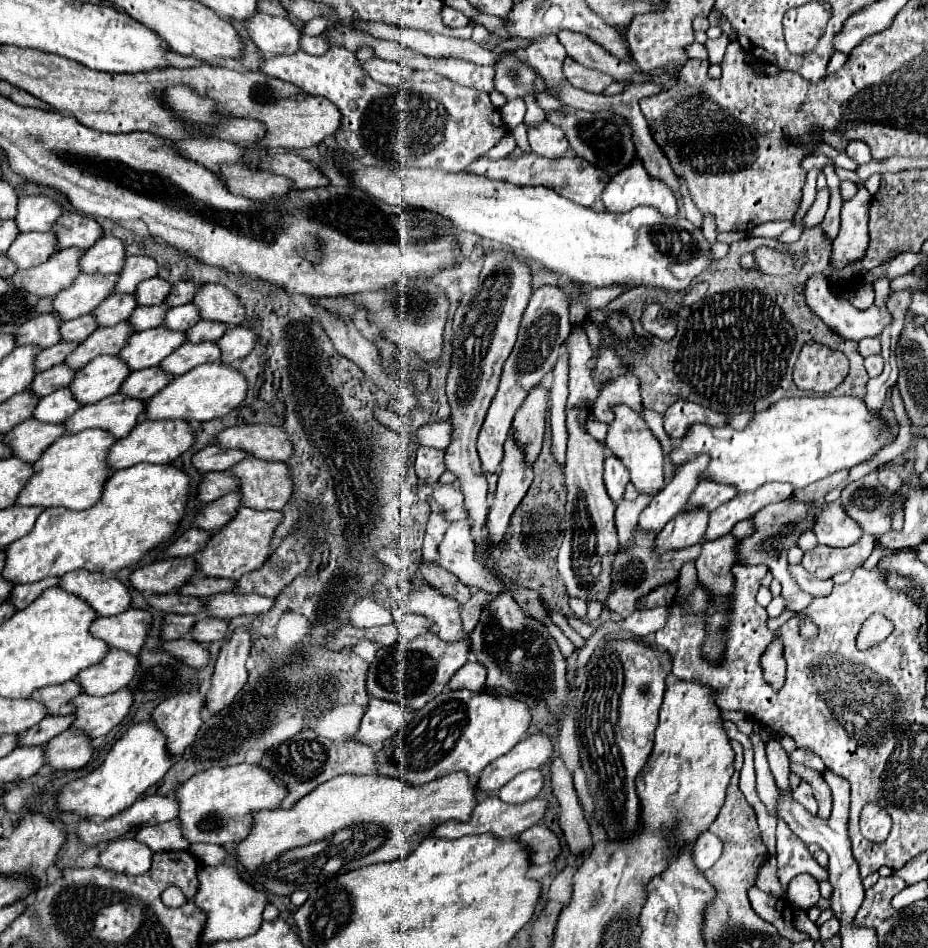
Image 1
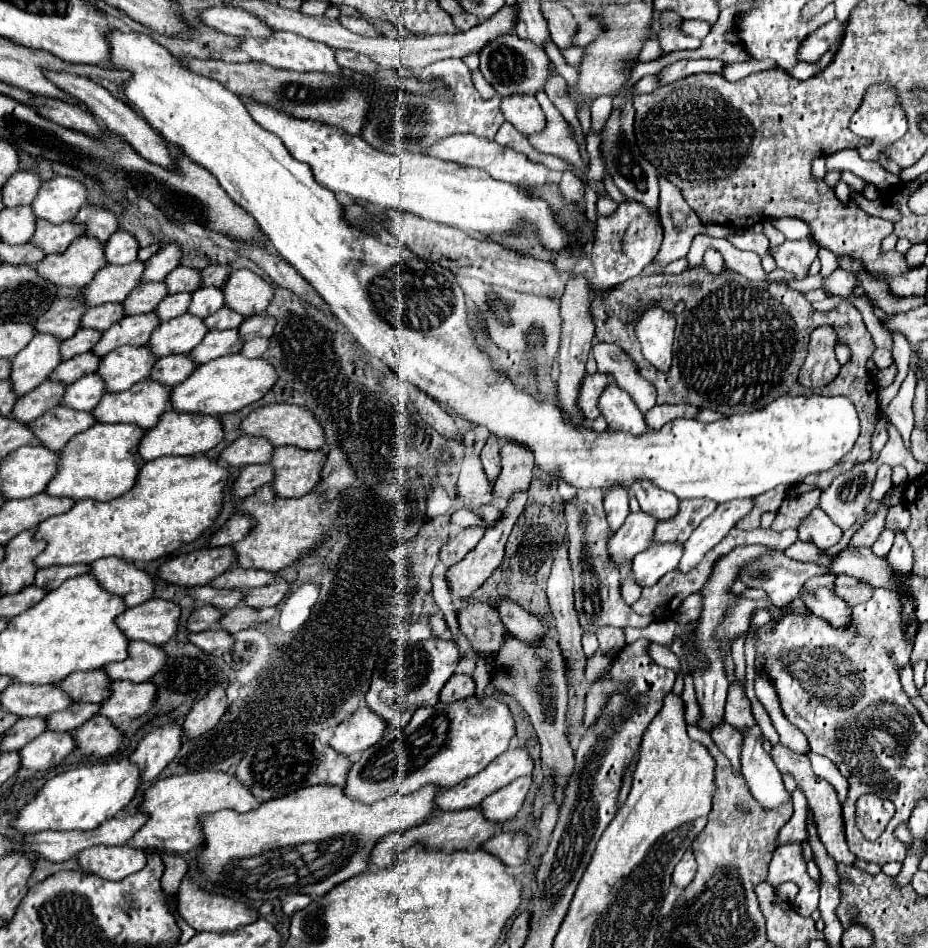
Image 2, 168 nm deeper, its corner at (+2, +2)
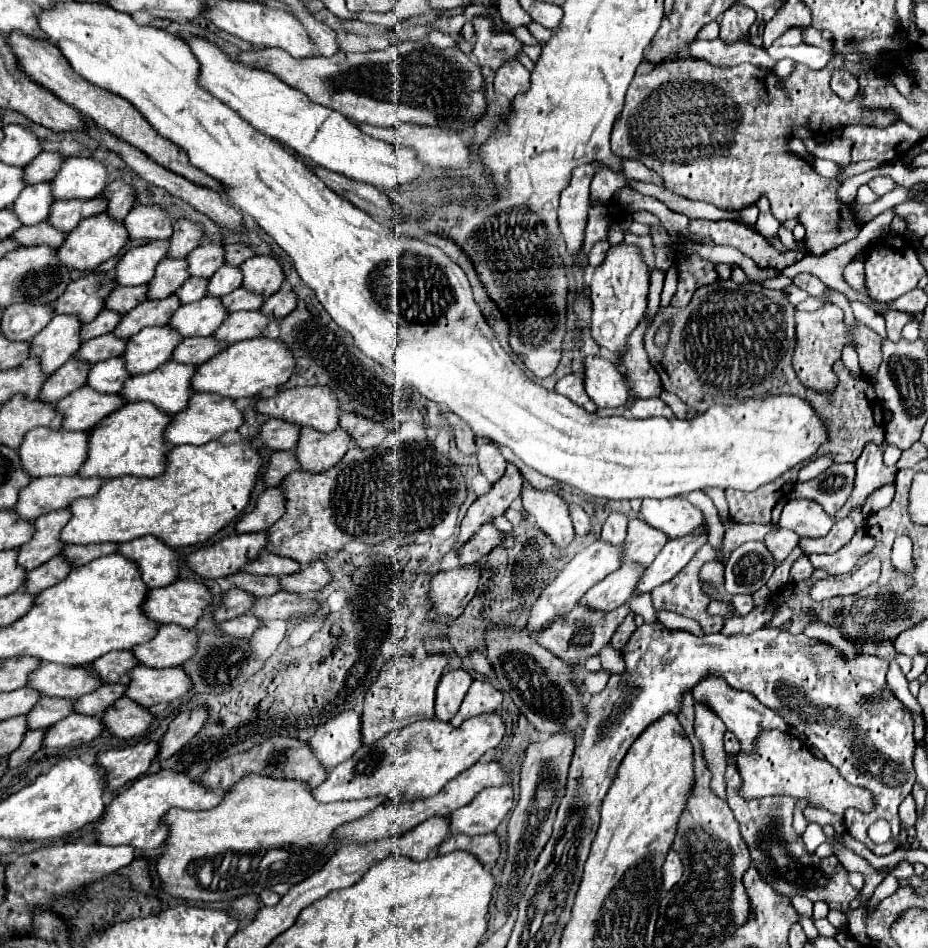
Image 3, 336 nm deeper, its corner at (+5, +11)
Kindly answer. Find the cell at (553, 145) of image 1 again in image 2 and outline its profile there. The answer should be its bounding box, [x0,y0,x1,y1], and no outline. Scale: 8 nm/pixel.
[501,95,547,135]

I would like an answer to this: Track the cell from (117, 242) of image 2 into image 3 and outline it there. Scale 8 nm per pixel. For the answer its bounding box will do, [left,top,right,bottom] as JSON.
[124,204,174,240]

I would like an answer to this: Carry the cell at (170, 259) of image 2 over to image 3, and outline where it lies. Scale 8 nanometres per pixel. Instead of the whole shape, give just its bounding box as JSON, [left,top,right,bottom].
[168,218,204,258]

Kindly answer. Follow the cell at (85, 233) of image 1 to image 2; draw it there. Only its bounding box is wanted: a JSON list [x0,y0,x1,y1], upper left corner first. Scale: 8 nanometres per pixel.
[73,205,119,243]

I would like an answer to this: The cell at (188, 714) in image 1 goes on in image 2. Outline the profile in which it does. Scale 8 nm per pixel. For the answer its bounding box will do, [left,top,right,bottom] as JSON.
[131,721,181,781]

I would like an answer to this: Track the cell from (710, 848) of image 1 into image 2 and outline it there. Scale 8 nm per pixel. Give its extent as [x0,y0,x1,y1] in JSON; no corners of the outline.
[673,849,697,887]

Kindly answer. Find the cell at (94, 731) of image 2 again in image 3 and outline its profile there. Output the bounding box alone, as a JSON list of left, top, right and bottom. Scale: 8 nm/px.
[102,698,154,738]

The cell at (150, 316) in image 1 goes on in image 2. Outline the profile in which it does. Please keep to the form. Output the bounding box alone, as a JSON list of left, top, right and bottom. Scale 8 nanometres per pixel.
[155,293,191,321]

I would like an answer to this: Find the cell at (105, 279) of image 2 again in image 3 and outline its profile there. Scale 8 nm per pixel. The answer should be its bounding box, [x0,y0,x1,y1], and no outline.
[116,240,168,286]

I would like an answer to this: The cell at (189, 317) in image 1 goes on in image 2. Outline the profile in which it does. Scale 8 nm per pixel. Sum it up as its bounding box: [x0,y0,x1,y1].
[187,287,223,317]

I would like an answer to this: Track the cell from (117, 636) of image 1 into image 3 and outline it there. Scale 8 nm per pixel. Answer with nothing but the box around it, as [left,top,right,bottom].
[144,580,212,628]

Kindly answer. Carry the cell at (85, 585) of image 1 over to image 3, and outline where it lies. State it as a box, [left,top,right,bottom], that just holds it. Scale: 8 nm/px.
[118,536,180,588]

